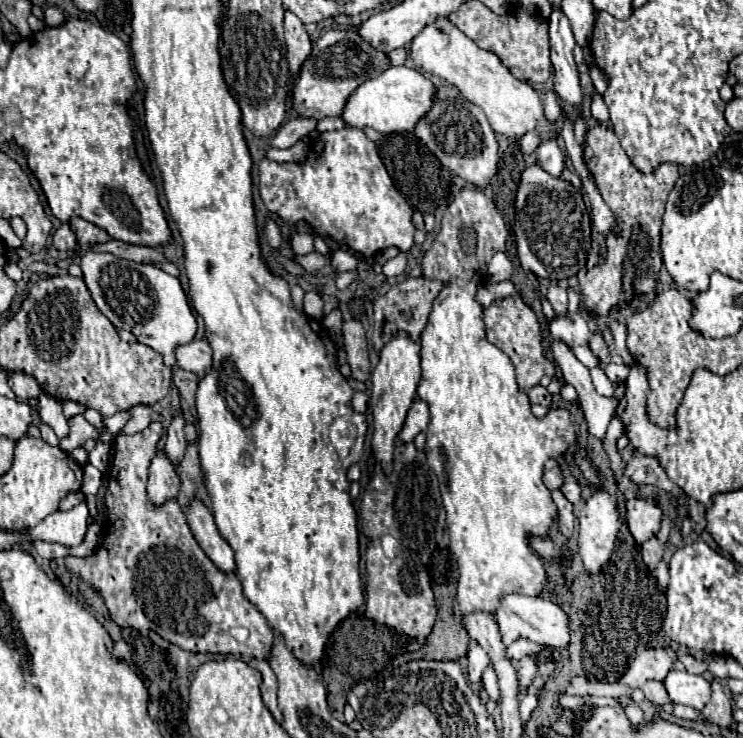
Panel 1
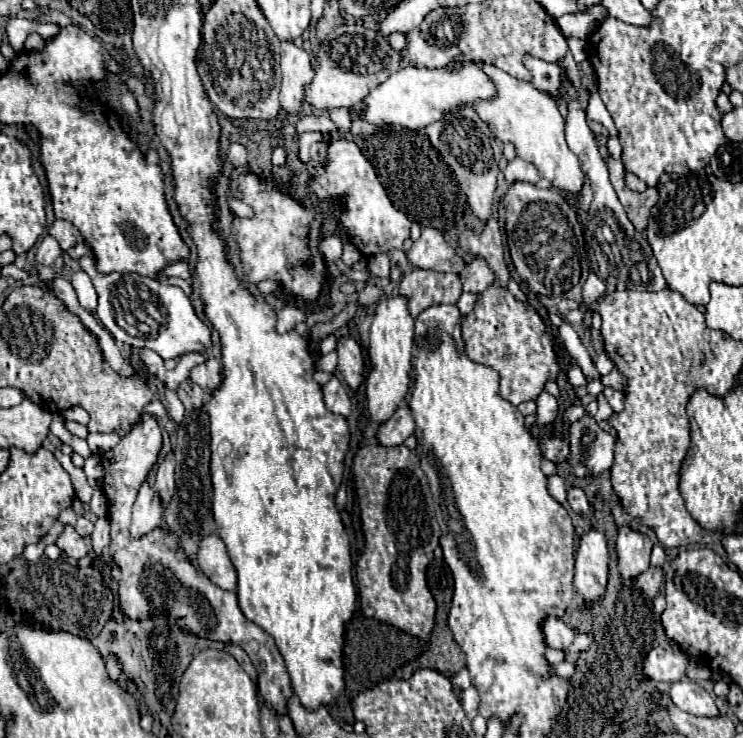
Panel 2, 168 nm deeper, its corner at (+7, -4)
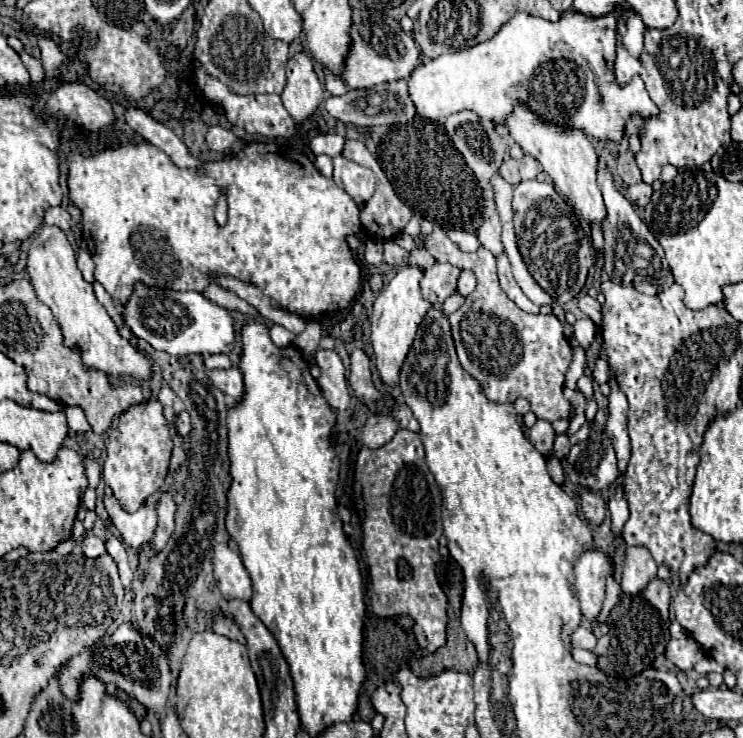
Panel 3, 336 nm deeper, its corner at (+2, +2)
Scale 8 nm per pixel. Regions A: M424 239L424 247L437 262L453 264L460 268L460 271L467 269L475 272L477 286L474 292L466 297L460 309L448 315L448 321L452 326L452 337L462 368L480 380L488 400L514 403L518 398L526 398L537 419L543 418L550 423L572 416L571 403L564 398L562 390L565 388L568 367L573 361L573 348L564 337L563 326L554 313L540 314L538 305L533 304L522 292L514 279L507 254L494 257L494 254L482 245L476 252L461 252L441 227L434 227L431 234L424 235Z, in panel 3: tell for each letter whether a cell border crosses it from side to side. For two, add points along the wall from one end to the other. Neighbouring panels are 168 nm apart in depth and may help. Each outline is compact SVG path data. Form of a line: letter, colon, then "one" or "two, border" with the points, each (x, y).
A: two, border (496, 257), (496, 274), (498, 283), (503, 291), (522, 309), (531, 313), (539, 313)

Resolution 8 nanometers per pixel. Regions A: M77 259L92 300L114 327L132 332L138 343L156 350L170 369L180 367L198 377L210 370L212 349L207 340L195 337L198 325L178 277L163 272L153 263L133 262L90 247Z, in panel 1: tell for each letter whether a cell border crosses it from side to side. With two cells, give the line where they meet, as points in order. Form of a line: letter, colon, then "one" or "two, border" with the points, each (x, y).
A: two, border (194, 336), (191, 340), (181, 343), (173, 350), (177, 366)

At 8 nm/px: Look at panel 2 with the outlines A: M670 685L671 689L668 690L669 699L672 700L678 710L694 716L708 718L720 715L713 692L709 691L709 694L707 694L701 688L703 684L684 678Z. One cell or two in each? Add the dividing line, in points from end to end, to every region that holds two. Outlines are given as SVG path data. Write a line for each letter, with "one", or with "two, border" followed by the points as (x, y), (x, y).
A: one

